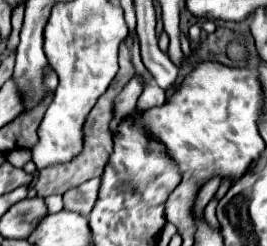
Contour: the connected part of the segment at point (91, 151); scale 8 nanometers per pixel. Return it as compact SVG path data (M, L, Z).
M120 44L118 55L119 70L111 82L112 86L109 86L107 92L99 98L99 102L93 106L93 110L87 114L85 118L85 126L83 126L83 138L85 138L85 146L81 150L81 154L77 154L77 158L73 158L73 162L65 162L65 164L53 164L53 166L47 166L39 172L39 180L35 182L35 190L37 190L37 196L41 198L47 198L51 194L65 194L67 190L95 178L95 176L101 176L103 174L103 168L109 160L109 152L113 148L113 140L111 140L111 130L109 130L109 124L111 120L115 118L115 110L113 110L113 100L117 98L117 94L121 92L120 87L125 86L133 74L135 74L135 68L131 64L131 52L125 44Z

